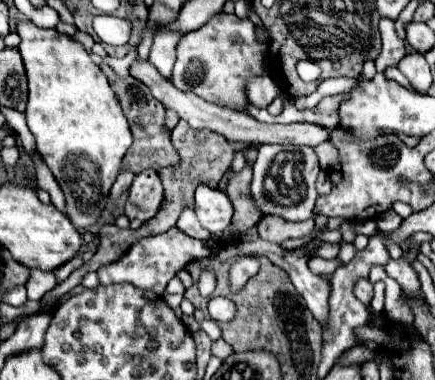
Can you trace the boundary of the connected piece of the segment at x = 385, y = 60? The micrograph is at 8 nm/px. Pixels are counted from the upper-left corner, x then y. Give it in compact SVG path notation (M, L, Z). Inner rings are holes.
M382 18L380 20L380 34L382 34L382 52L374 61L377 72L384 72L388 66L396 66L404 54L406 54L406 44L402 38L398 38L394 20Z

